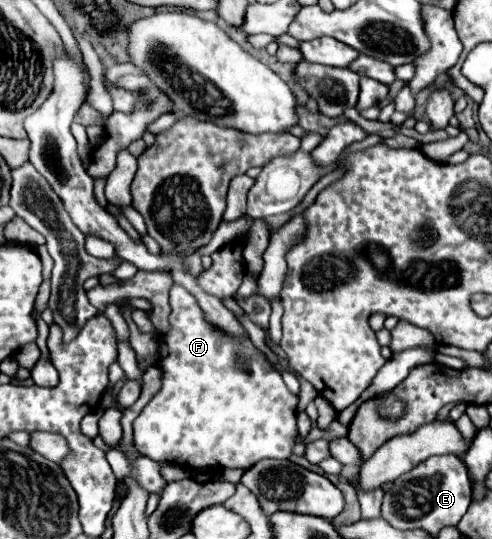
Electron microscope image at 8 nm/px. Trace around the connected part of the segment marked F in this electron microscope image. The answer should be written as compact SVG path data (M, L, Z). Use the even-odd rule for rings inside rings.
M174 284L170 288L170 306L172 306L172 314L170 314L170 332L166 336L160 338L160 360L158 366L162 368L162 388L160 392L144 406L144 410L140 412L140 416L134 420L134 446L142 456L148 456L152 460L162 460L162 462L170 462L170 464L180 464L186 466L190 470L222 470L222 468L240 468L246 470L252 464L256 464L258 460L264 458L290 458L292 456L292 448L296 444L298 438L298 428L296 428L296 406L298 406L298 396L294 396L288 386L284 384L282 376L268 364L268 360L264 358L264 354L246 338L234 338L230 334L224 334L216 328L212 328L206 320L204 314L200 310L200 306L196 304L196 298L186 290L180 288L180 284Z

